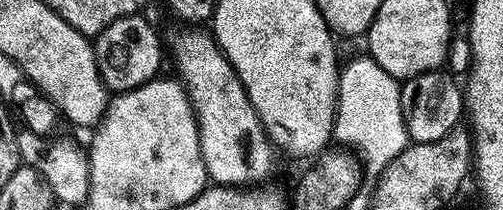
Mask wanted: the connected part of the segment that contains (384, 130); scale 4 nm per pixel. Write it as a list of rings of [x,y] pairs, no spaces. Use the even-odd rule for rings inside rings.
[[[362,55],[348,64],[346,61],[339,73],[339,101],[335,104],[333,136],[342,145],[357,149],[362,159],[368,165],[371,163],[375,170],[382,170],[409,145],[401,110],[401,84],[381,70],[370,55]]]

